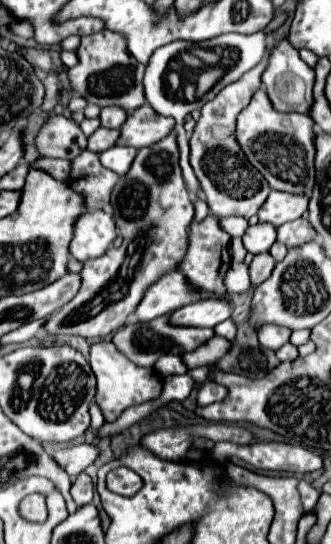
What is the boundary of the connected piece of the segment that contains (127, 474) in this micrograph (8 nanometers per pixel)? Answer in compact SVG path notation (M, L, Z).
M118 467L112 473L108 473L108 489L118 493L118 495L126 495L132 497L142 489L142 479L140 475L136 475L132 469L128 467Z

